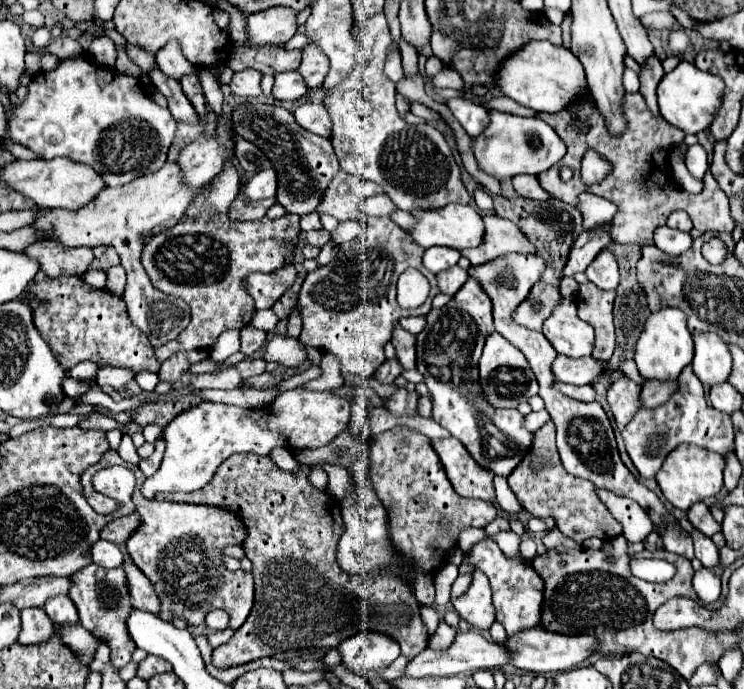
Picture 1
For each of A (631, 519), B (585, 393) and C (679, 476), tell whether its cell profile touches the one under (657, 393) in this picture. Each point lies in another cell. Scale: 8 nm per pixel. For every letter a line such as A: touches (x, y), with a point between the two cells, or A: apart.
A: apart
B: apart
C: apart

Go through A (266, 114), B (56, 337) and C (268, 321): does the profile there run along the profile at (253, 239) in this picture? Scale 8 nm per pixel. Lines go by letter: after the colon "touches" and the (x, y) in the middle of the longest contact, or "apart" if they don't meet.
A: touches (230, 127)
B: touches (156, 357)
C: touches (251, 317)

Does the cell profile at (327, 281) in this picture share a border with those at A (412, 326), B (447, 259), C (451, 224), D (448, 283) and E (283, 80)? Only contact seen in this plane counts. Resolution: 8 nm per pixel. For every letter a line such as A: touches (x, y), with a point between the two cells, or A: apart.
A: touches (411, 316)
B: touches (424, 265)
C: touches (413, 241)
D: touches (437, 283)
E: apart

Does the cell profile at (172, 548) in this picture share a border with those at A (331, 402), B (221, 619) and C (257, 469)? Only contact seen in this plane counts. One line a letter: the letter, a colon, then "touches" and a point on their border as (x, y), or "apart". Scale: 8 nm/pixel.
A: touches (143, 494)
B: touches (218, 609)
C: touches (214, 508)

